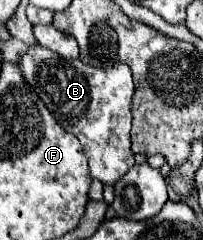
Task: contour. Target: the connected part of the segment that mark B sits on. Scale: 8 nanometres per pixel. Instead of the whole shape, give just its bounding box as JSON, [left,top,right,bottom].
[19,46,135,184]

